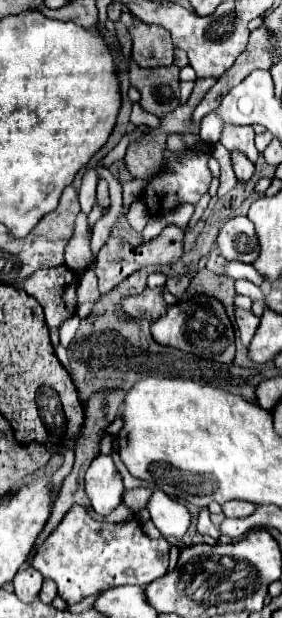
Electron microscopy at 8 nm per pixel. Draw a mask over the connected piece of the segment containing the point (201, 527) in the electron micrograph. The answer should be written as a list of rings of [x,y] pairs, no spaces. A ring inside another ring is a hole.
[[[206,507],[200,511],[200,519],[198,519],[198,533],[200,533],[200,535],[210,535],[210,537],[214,537],[214,539],[218,539],[218,537],[220,537],[220,531],[212,525],[212,521],[210,521],[210,511],[208,511]]]

